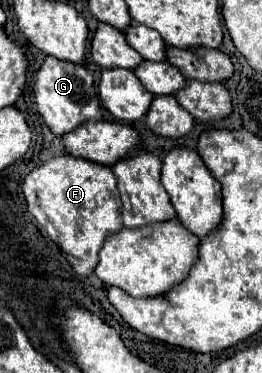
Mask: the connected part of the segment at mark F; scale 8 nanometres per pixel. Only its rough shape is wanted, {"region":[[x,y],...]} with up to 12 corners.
{"region":[[61,155],[23,181],[79,275],[123,229],[111,167]]}

